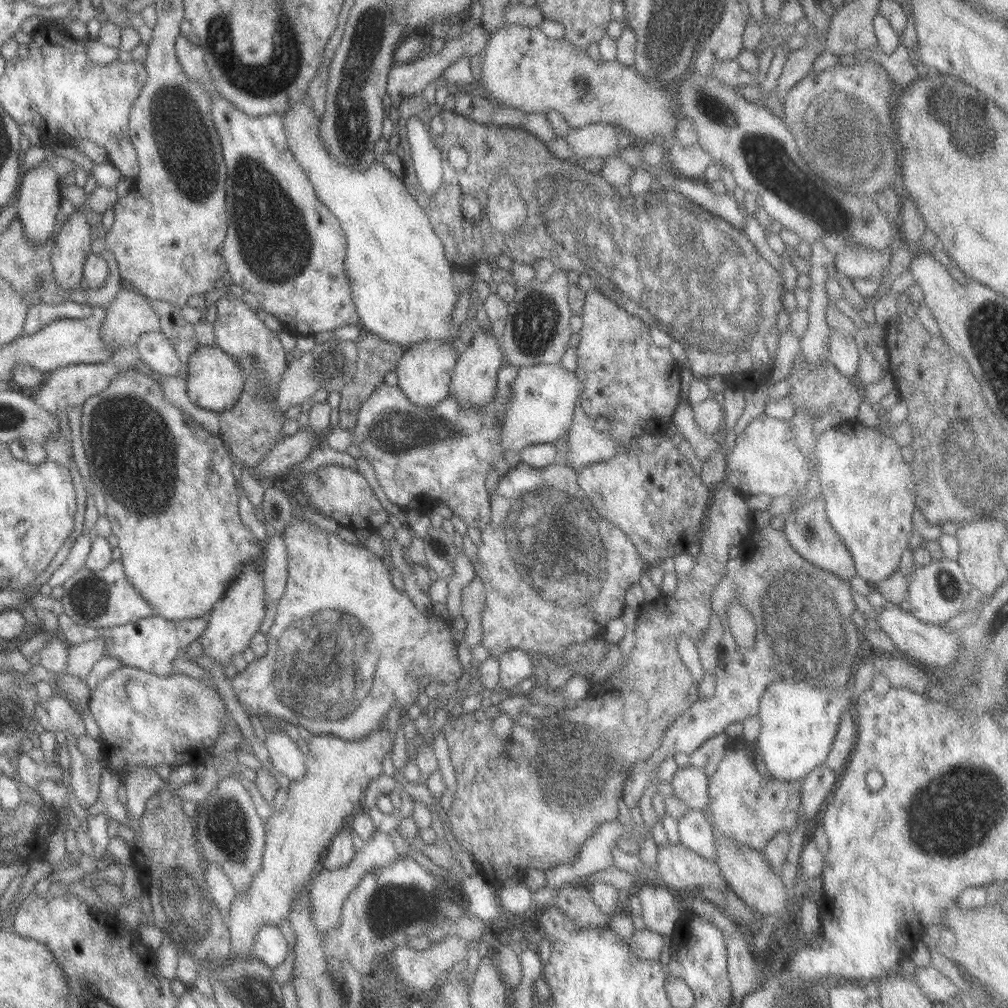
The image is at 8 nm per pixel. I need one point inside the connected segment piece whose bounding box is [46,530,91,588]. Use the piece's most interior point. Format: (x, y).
(75, 559)

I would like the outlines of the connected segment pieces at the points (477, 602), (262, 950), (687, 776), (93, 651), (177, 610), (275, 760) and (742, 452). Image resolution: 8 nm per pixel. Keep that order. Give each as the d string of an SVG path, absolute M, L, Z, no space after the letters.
M474 574L460 592L460 615L465 621L463 640L469 649L479 645L482 639L480 614L483 607L484 586L480 578Z
M263 926L255 934L255 946L251 948L251 956L270 969L278 967L289 952L286 940L277 926Z
M685 765L679 767L669 781L672 794L687 809L702 811L707 806L707 777L702 770Z
M90 638L75 646L68 646L65 675L85 679L93 666L93 663L104 654L104 642L102 638Z
M125 370L118 374L109 384L95 396L87 398L81 407L81 442L91 482L95 484L94 489L103 490L106 502L106 519L111 527L111 535L117 539L117 548L120 552L121 563L125 578L131 586L139 593L139 596L150 606L153 615L167 620L191 620L208 614L211 607L217 602L226 588L241 574L242 568L248 564L261 565L263 554L260 553L261 546L258 540L249 530L243 526L239 513L237 513L237 496L242 491L231 473L234 465L228 450L222 446L218 436L207 433L198 423L190 420L187 414L181 413L179 409L167 403L159 391L156 377L150 378L137 370Z
M267 731L262 741L267 750L273 769L285 777L286 782L301 778L304 773L304 754L297 743L293 742L284 731Z
M765 414L751 420L737 436L730 437L725 457L725 482L738 494L786 497L799 495L810 477L810 464L798 451L791 424Z

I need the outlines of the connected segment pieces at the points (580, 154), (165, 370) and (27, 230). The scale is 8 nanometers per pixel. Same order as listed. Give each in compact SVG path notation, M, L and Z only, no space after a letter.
M595 123L578 129L568 129L567 137L564 140L568 144L569 155L575 154L577 158L583 158L583 160L586 158L604 159L610 155L624 155L618 148L618 142L616 141L618 134L619 130L617 128L608 124Z
M159 330L140 334L134 347L138 360L156 377L174 375L179 372L180 362L174 347Z
M46 160L40 162L35 168L29 168L21 173L13 204L15 219L21 223L23 234L30 244L45 244L55 233L55 214L57 214L61 200L59 182L61 180Z

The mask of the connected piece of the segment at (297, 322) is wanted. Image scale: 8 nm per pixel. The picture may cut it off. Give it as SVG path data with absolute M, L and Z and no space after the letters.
M177 35L174 40L174 54L181 68L181 71L185 73L185 76L192 81L198 82L203 85L205 89L208 90L210 94L210 111L212 116L213 124L215 125L216 133L219 137L219 142L222 148L222 159L224 160L224 165L226 166L226 178L225 180L225 212L227 218L229 218L229 224L227 224L227 236L224 236L224 241L222 242L222 247L220 248L220 255L226 266L227 274L229 274L229 282L235 286L239 286L242 290L247 290L253 294L253 298L259 304L259 308L271 314L277 318L281 324L281 328L287 333L293 334L295 336L308 335L314 336L317 332L329 332L339 328L341 326L356 325L358 326L358 318L355 312L355 307L353 306L349 281L347 280L347 275L344 269L344 254L345 254L345 241L344 234L341 230L339 221L329 212L325 210L319 200L315 198L314 190L312 189L312 184L308 181L307 175L304 174L303 169L299 166L299 163L295 160L292 152L288 149L288 144L284 136L284 114L283 113L273 113L266 114L263 116L249 118L247 115L239 112L227 99L221 98L214 89L214 86L210 82L210 75L207 71L207 63L203 61L203 50L199 49L197 43L194 39L186 37L185 35Z

